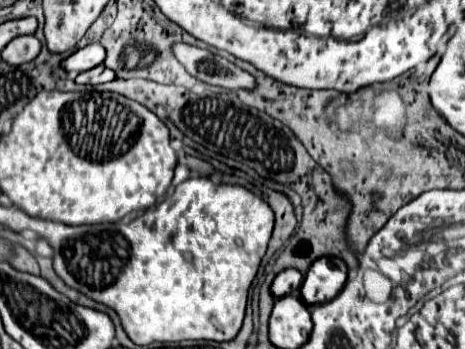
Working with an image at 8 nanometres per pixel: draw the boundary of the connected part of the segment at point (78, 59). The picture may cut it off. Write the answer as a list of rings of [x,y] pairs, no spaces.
[[[97,42],[73,52],[71,56],[67,56],[63,62],[61,62],[61,68],[69,74],[79,74],[83,70],[91,70],[95,66],[99,66],[105,58],[105,52],[103,52],[103,46],[99,46]]]

